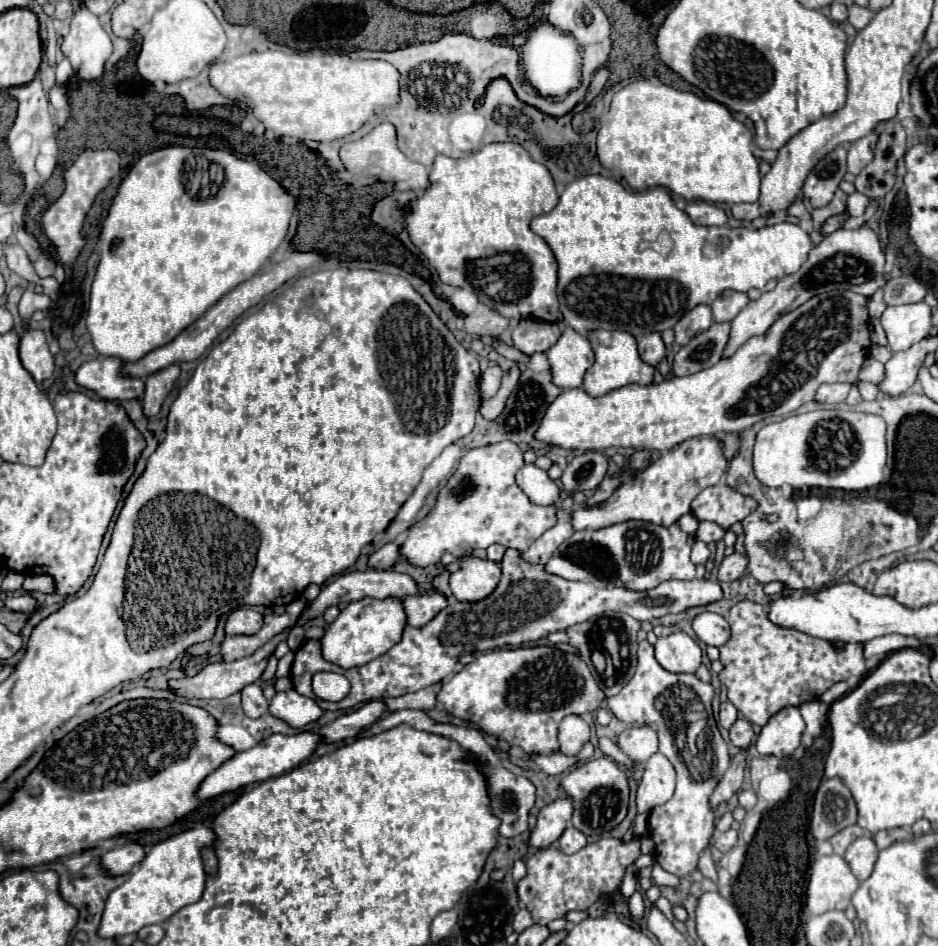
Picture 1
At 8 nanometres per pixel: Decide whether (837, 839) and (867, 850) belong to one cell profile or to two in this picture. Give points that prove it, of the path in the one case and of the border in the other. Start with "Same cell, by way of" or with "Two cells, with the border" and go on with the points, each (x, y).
Two cells, with the border (844, 856), (849, 845), (857, 837), (862, 837), (867, 833)

